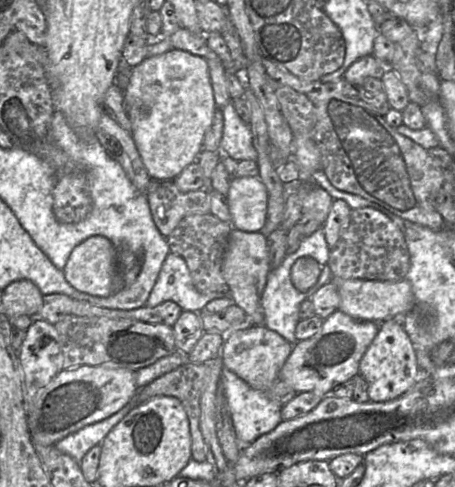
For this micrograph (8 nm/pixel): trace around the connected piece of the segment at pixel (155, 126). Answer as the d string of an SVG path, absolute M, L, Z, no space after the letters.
M174 48L146 57L129 71L123 101L131 123L131 136L151 179L173 180L187 165L197 161L203 150L204 135L212 124L216 110L206 59Z

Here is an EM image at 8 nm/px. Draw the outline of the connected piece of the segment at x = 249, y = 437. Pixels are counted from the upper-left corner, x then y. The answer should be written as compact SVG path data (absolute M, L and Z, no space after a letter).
M225 367L220 374L220 384L224 389L236 436L242 446L251 444L263 434L272 431L282 421L281 408L283 405L273 401L266 392L251 388L244 380Z

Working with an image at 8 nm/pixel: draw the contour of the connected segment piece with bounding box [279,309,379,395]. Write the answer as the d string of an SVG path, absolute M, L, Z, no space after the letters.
M337 309L324 319L321 329L312 337L298 341L282 367L279 379L290 385L297 393L315 392L332 395L331 392L339 384L352 379L359 373L359 363L368 346L376 336L379 323L374 321L356 320Z

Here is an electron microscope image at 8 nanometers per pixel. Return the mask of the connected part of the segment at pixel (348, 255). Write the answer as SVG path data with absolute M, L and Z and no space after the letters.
M361 207L351 209L339 240L330 250L327 263L335 279L399 281L405 278L409 270L410 254L402 230L389 217L374 208Z

